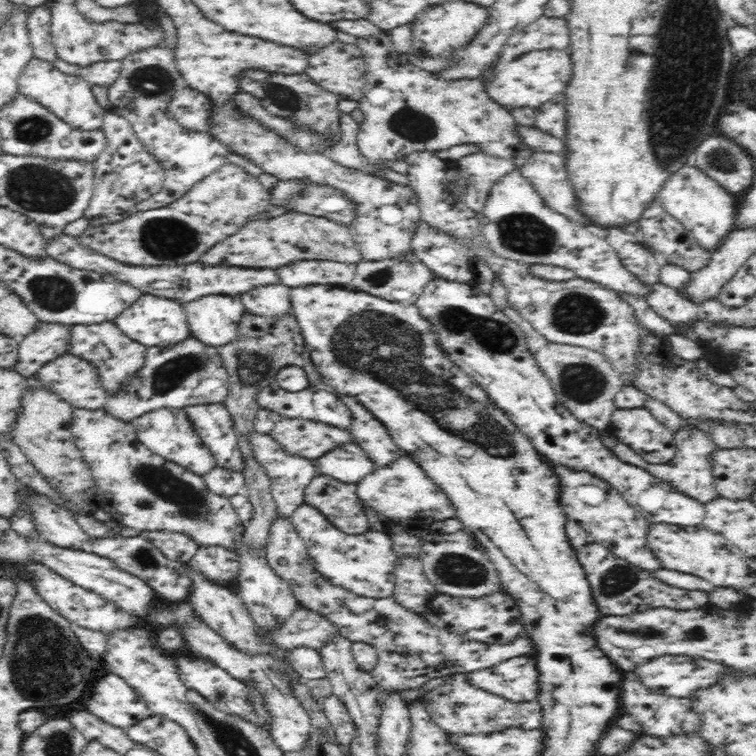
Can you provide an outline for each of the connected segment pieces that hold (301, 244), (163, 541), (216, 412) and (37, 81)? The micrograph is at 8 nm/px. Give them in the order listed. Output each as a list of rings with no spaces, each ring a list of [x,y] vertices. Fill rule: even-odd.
[[[288,212],[276,218],[248,222],[234,236],[210,248],[200,258],[200,262],[210,264],[210,266],[246,266],[246,268],[250,266],[280,268],[296,260],[316,260],[316,258],[336,260],[336,262],[358,262],[362,258],[360,258],[360,252],[356,250],[356,242],[352,240],[348,227],[335,221],[330,222],[329,219],[323,217]],[[320,228],[322,228],[322,236],[320,236]]]
[[[141,531],[140,537],[150,541],[162,554],[170,560],[186,564],[200,548],[191,536],[170,531]]]
[[[194,405],[184,409],[193,429],[214,455],[217,466],[244,472],[245,462],[239,449],[238,434],[226,405]]]
[[[33,57],[24,67],[18,80],[18,92],[40,103],[58,118],[75,129],[93,131],[102,128],[106,112],[96,101],[91,84],[80,74],[69,75],[54,66],[52,61]]]

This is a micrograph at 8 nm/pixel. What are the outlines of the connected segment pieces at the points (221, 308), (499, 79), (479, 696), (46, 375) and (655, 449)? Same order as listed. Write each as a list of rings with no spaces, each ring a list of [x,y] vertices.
[[[206,296],[184,306],[191,337],[217,347],[232,342],[238,334],[238,322],[244,306],[238,296]]]
[[[537,50],[500,64],[488,78],[485,90],[492,101],[504,108],[528,107],[536,110],[555,94],[564,92],[572,78],[572,62],[568,50]]]
[[[456,674],[456,676],[448,678],[442,686],[427,692],[422,700],[424,700],[425,706],[434,706],[434,704],[442,706],[442,714],[436,716],[436,722],[442,730],[446,730],[450,734],[452,732],[472,732],[472,730],[474,730],[474,734],[490,734],[494,730],[506,730],[506,728],[514,726],[514,720],[516,720],[514,702],[474,688],[464,674]]]
[[[71,352],[57,356],[38,370],[37,379],[43,386],[70,403],[75,409],[100,410],[106,404],[107,392],[104,390],[98,370],[90,362],[73,355]]]
[[[644,407],[616,409],[608,429],[648,462],[664,464],[675,455],[675,433]]]

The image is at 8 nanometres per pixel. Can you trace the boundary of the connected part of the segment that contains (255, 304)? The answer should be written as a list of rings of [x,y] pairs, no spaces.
[[[282,284],[274,286],[258,286],[246,294],[242,294],[242,302],[248,312],[262,316],[284,316],[292,314],[290,310],[290,288]]]

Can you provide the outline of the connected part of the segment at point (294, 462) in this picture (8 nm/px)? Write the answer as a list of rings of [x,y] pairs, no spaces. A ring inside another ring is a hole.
[[[256,431],[248,436],[252,443],[252,453],[256,461],[266,470],[267,476],[271,478],[270,492],[274,497],[279,516],[289,518],[289,516],[304,501],[304,490],[310,481],[318,475],[315,459],[308,459],[296,454],[290,454],[278,441],[268,434],[258,434]]]

